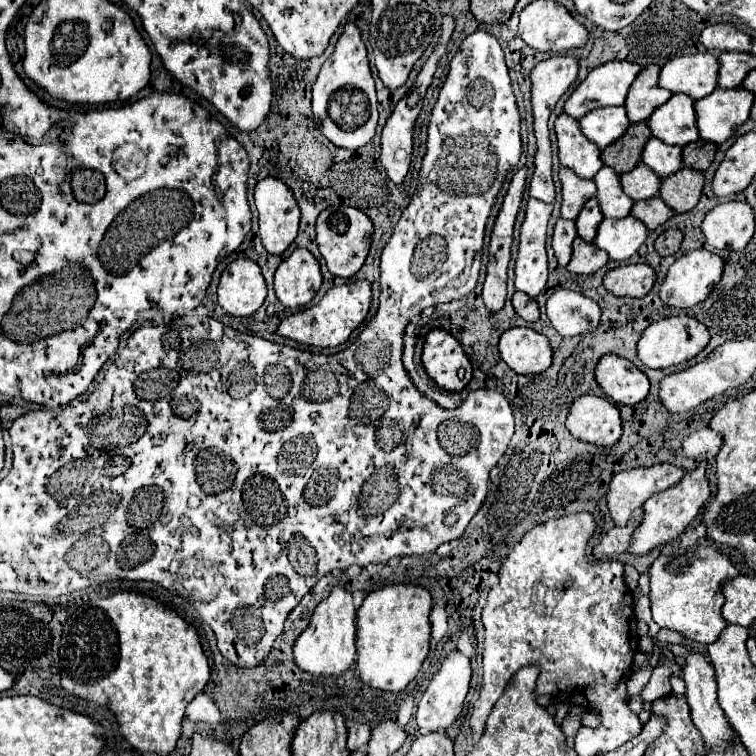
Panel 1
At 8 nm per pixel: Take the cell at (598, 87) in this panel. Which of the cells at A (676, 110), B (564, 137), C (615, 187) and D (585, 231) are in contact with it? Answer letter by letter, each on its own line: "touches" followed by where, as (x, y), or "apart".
A: apart
B: touches (571, 115)
C: apart
D: apart

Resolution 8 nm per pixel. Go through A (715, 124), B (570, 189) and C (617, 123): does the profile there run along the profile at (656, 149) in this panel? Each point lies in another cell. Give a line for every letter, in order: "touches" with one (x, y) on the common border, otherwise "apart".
A: apart
B: apart
C: apart

